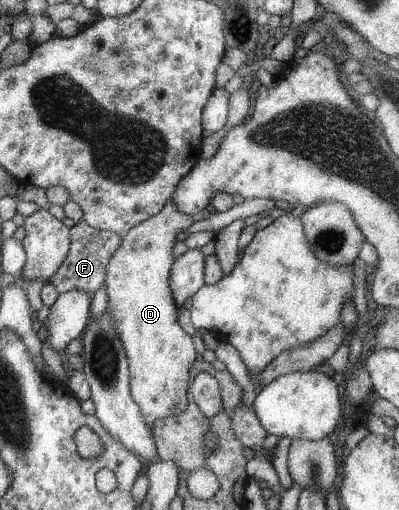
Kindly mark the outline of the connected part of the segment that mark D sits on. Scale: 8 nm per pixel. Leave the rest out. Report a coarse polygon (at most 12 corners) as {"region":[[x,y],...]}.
{"region":[[168,199],[105,265],[107,313],[150,430],[198,358],[169,271],[194,219]]}

